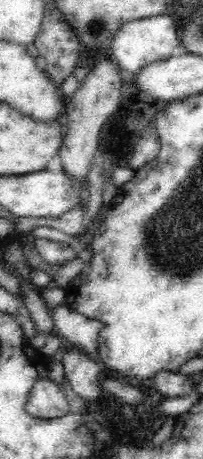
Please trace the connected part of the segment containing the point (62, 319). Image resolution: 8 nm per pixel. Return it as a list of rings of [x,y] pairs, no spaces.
[[[60,304],[48,313],[54,320],[57,334],[67,338],[71,344],[81,347],[89,357],[98,360],[98,334],[102,324],[88,316],[71,310],[66,304]]]

